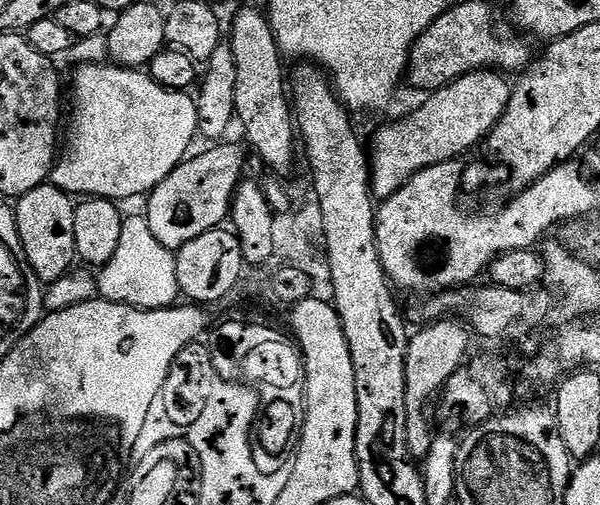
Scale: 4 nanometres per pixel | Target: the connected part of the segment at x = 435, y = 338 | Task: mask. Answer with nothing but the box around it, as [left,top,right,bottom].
[405,317,471,461]

